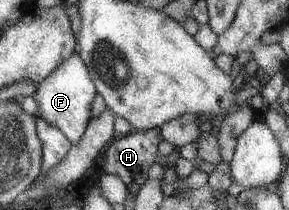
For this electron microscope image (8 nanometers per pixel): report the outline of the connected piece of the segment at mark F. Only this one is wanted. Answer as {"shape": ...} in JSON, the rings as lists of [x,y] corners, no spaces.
{"shape":[[[74,52],[62,61],[38,86],[33,97],[38,102],[38,119],[57,126],[72,144],[83,137],[89,120],[92,118],[90,107],[96,96],[97,88],[89,75],[88,66],[82,57]]]}

